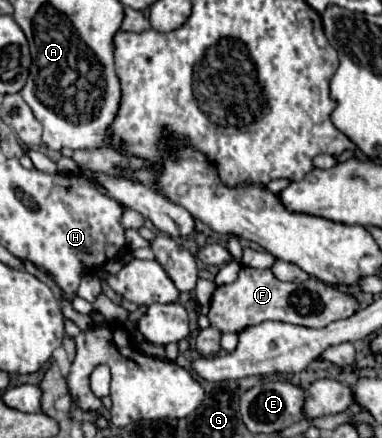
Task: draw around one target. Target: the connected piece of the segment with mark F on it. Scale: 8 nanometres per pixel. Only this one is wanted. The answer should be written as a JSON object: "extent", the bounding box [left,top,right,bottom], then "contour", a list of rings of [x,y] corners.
{"extent":[195,268,357,356],"contour":[[[241,268],[239,278],[231,284],[217,286],[211,296],[209,306],[209,326],[203,328],[195,340],[195,348],[201,356],[213,356],[221,352],[221,334],[227,332],[241,332],[249,326],[257,326],[267,320],[279,320],[289,324],[299,324],[307,328],[325,328],[327,324],[349,318],[357,310],[357,300],[335,286],[329,286],[317,278],[293,284],[293,282],[281,282],[273,276],[271,270],[257,270],[257,268]]]}

